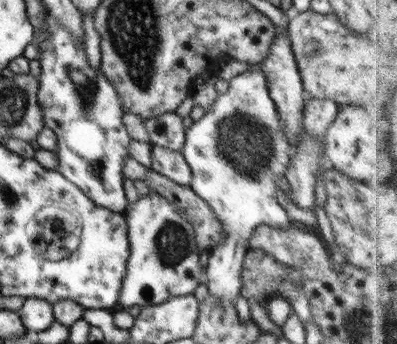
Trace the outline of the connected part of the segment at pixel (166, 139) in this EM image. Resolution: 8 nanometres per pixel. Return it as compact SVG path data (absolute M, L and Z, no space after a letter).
M173 112L148 120L146 127L148 133L152 135L151 143L180 152L186 138L186 129L182 119L181 115Z

